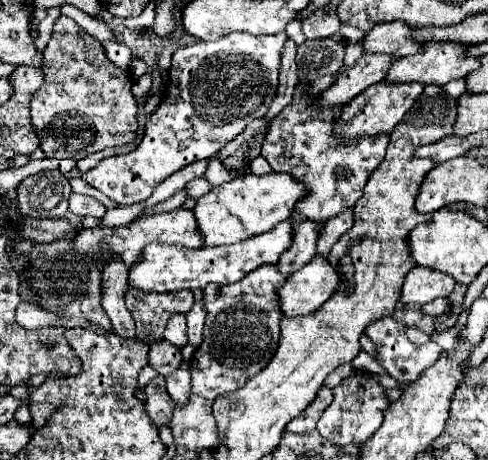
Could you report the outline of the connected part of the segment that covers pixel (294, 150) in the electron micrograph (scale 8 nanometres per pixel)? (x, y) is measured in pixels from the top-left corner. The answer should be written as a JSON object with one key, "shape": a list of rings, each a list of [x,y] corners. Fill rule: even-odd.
{"shape":[[[298,82],[298,88],[294,88],[294,100],[272,120],[262,146],[262,156],[268,160],[274,172],[292,174],[306,186],[306,190],[310,190],[308,196],[298,202],[292,214],[292,248],[288,248],[278,262],[278,272],[286,278],[316,256],[320,224],[330,220],[332,216],[338,216],[346,208],[352,208],[362,196],[370,174],[384,160],[390,138],[374,136],[374,140],[370,140],[370,136],[362,136],[362,140],[350,140],[350,144],[342,144],[342,140],[334,136],[334,116],[342,112],[342,106],[320,110],[316,108],[318,96],[320,92],[310,90],[310,82]]]}

